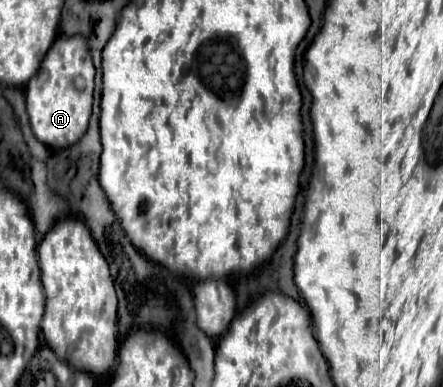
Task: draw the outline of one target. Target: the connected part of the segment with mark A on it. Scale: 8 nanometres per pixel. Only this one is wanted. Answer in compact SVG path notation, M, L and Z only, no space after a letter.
M60 35L46 53L40 71L26 85L26 109L34 137L50 149L68 149L82 139L92 115L94 65L82 35Z

